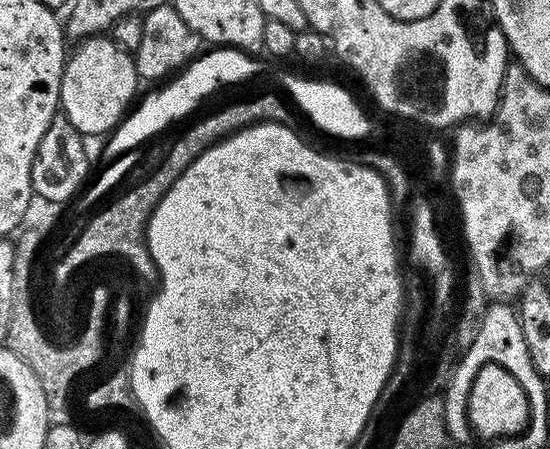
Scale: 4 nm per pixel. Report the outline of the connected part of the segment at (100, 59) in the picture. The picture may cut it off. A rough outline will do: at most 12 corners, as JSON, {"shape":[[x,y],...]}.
{"shape":[[89,37],[64,64],[59,110],[81,135],[116,130],[136,60]]}

